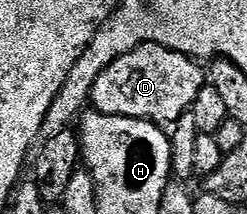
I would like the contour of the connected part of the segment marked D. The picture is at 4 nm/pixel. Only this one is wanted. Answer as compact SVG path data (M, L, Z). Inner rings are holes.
M142 43L129 53L115 58L93 81L89 96L90 106L106 115L144 119L160 125L174 125L176 121L184 118L190 112L193 101L197 101L197 93L201 93L201 89L205 85L205 71L204 68L202 71L199 67L202 66L189 55L182 55L156 43Z

